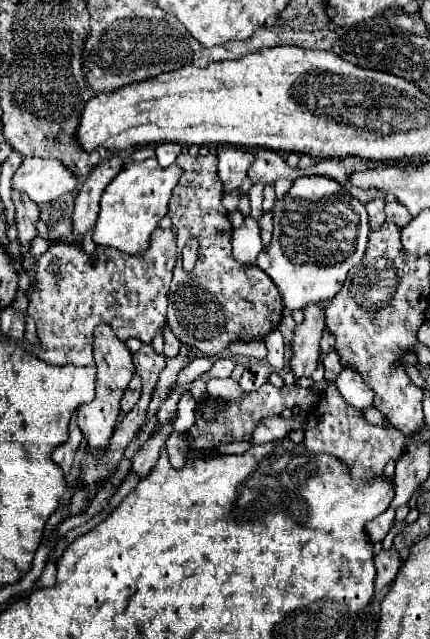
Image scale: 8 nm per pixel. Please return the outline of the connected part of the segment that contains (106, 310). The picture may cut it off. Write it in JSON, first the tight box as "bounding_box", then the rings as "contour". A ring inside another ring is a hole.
{"bounding_box":[27,228,175,366],"contour":[[[157,228],[149,240],[149,248],[137,256],[129,256],[125,252],[117,252],[113,248],[97,246],[95,254],[89,256],[77,242],[53,242],[45,254],[37,258],[33,264],[33,272],[37,272],[35,292],[29,294],[27,314],[35,320],[39,344],[33,346],[37,358],[47,364],[77,364],[91,366],[93,364],[93,330],[97,324],[109,324],[119,340],[137,338],[145,344],[151,344],[153,336],[165,326],[167,312],[167,292],[175,266],[175,234],[171,230]]]}

